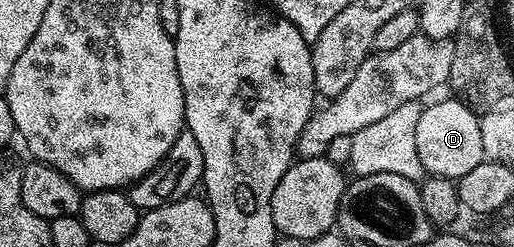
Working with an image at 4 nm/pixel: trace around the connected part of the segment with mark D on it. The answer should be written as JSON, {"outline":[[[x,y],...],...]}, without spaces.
{"outline":[[[457,98],[442,100],[439,104],[426,104],[420,114],[420,122],[416,122],[416,154],[424,166],[427,174],[432,176],[443,176],[457,182],[468,170],[480,166],[483,162],[482,139],[480,138],[480,116],[473,112],[467,104]]]}

